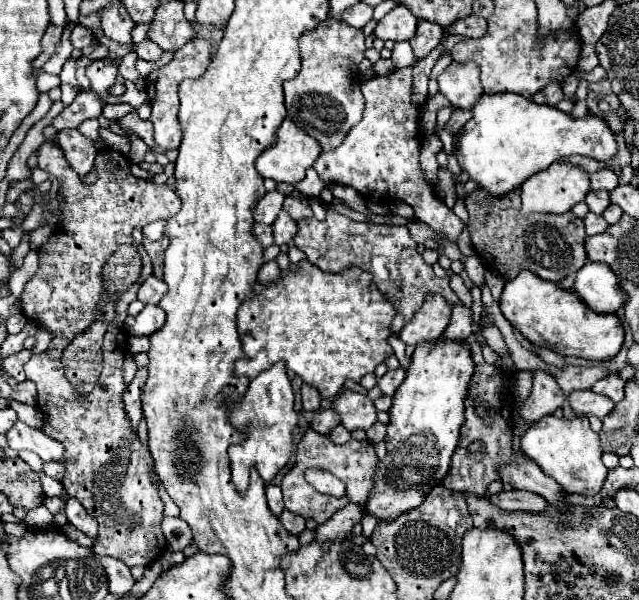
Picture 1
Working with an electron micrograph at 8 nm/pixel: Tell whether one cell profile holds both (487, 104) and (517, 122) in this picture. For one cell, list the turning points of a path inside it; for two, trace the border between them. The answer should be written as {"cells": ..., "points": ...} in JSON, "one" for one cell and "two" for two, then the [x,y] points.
{"cells":"one","points":[[503,107]]}

